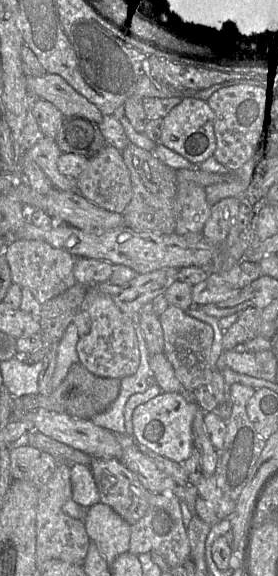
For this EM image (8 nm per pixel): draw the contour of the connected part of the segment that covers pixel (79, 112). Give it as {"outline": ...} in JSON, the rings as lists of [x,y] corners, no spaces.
{"outline":[[[46,73],[41,77],[28,77],[27,89],[38,99],[53,104],[64,117],[84,118],[97,125],[103,120],[101,111],[58,75]]]}

